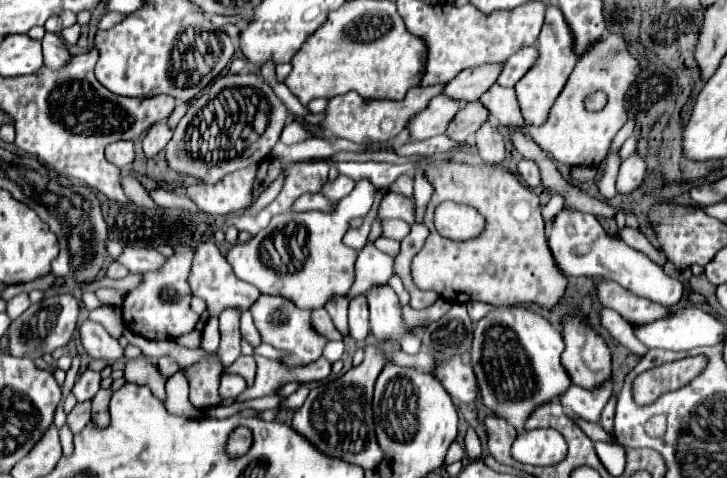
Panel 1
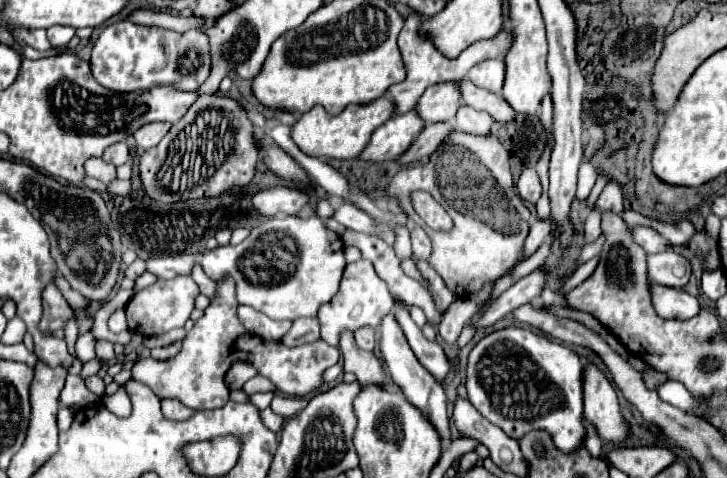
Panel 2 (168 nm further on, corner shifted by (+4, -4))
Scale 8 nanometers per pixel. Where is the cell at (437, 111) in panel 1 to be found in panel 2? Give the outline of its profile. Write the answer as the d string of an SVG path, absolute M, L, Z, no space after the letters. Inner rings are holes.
M415 111L391 117L383 127L379 127L379 131L375 131L361 159L389 161L401 157L411 147L419 131L423 131L423 127L425 123Z

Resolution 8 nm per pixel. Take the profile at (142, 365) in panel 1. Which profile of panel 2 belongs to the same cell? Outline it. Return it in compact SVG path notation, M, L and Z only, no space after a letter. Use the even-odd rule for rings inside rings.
M231 275L215 281L215 297L205 309L205 317L201 317L195 327L187 333L183 347L175 359L157 361L153 357L139 359L131 375L135 381L145 383L159 399L175 397L183 401L187 407L203 411L203 409L219 409L229 401L229 389L225 387L225 373L235 361L249 361L257 367L257 371L271 379L275 387L291 397L303 397L315 391L321 385L321 373L335 365L339 359L339 349L327 345L325 341L313 343L309 347L285 347L283 343L265 341L261 337L247 337L243 323L237 315L237 285Z

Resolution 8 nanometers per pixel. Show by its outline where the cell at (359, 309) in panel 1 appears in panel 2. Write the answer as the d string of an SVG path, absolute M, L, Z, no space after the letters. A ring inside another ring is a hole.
M359 327L355 331L355 341L361 349L369 349L373 351L375 349L375 341L377 341L377 335L375 335L375 329L373 327Z

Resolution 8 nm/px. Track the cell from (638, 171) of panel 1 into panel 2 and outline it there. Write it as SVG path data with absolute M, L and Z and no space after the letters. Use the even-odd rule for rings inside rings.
M609 181L607 187L603 189L603 193L599 195L597 203L595 203L601 211L609 209L613 213L619 213L623 209L623 187L619 181Z

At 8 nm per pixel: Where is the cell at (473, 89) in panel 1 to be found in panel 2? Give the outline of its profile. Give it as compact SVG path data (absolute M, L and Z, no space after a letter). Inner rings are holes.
M447 81L429 87L419 99L415 111L421 115L425 123L439 123L439 121L451 121L457 115L459 107L461 107L459 85Z

